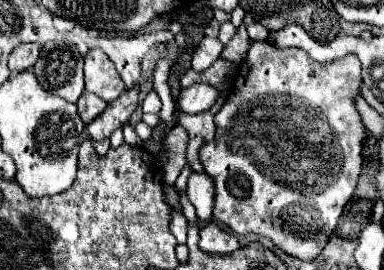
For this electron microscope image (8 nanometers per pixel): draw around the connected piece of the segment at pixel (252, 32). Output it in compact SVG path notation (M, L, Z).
M256 21L256 23L252 23L250 27L248 27L248 35L250 35L250 39L252 41L264 41L264 39L268 39L268 29L260 23L260 21Z

